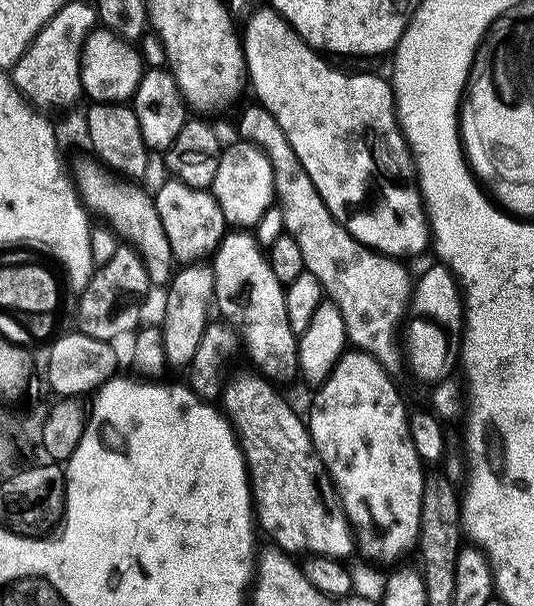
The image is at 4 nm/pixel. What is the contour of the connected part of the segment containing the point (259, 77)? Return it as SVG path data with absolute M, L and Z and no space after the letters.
M271 6L265 8L253 7L247 13L248 21L242 24L242 47L244 50L244 67L246 69L246 80L256 91L255 98L258 104L264 107L274 116L278 126L282 126L282 134L286 134L286 142L294 149L294 154L298 154L298 162L302 162L302 170L310 174L310 182L314 182L314 190L326 202L330 214L339 222L345 230L350 233L358 242L362 242L367 248L373 248L374 251L380 252L383 256L393 258L405 258L404 256L416 256L425 247L430 244L430 229L428 227L428 214L422 207L420 199L420 186L416 179L416 165L414 157L408 150L408 141L404 138L399 124L396 122L396 102L392 99L392 85L387 79L380 76L371 76L368 72L356 72L353 76L347 76L344 72L339 72L336 68L331 68L327 64L325 57L311 48L293 28L288 25L286 18L281 12L276 11Z

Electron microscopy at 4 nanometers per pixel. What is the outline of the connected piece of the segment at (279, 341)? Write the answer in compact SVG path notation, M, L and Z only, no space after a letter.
M228 230L225 231L224 236L220 239L220 245L216 247L214 255L210 260L210 267L214 274L214 290L212 296L214 297L214 308L221 312L223 319L238 333L239 339L242 341L242 348L248 351L248 356L257 364L259 375L275 382L277 385L283 386L288 384L292 379L297 379L298 369L300 363L298 362L298 354L296 353L296 342L298 339L297 333L290 330L290 318L286 318L286 298L284 297L285 285L278 282L278 278L274 278L274 270L270 270L270 262L268 261L265 249L261 247L256 241L255 235L248 230Z

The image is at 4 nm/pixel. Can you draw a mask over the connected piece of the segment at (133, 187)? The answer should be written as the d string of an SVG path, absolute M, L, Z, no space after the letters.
M95 159L80 160L74 172L74 188L85 209L89 213L101 216L118 235L125 245L131 246L138 253L142 267L148 271L149 281L153 285L167 285L174 275L174 257L170 250L170 238L162 226L162 218L156 209L156 201L139 188L139 183L129 182L113 174L104 164Z

